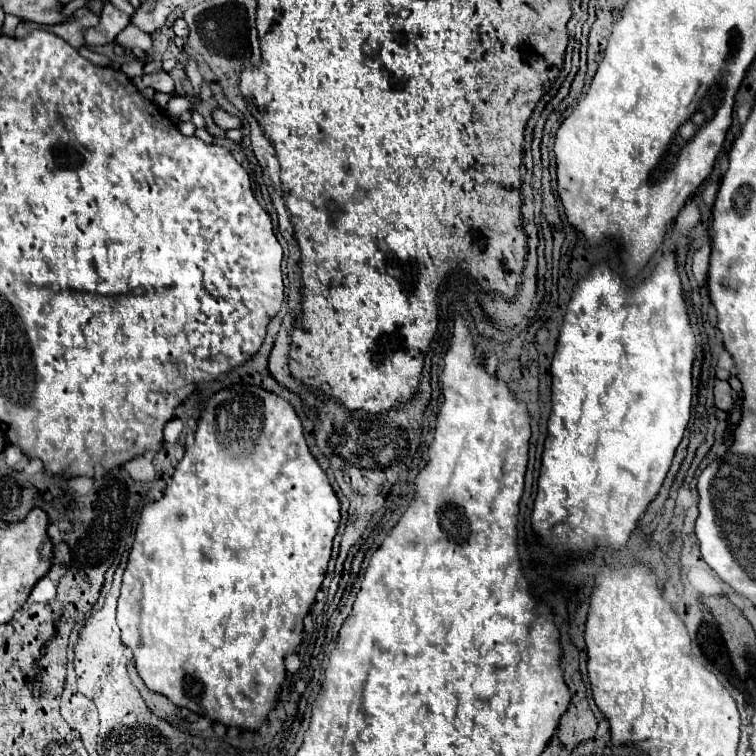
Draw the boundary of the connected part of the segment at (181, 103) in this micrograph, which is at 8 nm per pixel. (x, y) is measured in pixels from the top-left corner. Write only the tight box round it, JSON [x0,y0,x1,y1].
[168,97,190,117]

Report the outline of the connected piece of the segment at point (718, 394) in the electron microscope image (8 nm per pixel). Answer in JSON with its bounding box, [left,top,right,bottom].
[714,379,734,411]

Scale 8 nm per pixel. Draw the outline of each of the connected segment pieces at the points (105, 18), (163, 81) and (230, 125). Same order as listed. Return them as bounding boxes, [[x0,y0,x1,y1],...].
[[84,1,130,47],[132,71,174,93],[212,107,242,129]]

